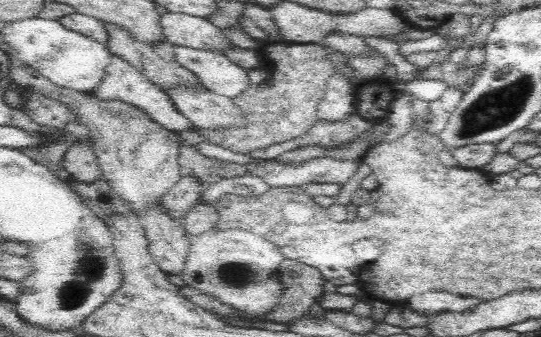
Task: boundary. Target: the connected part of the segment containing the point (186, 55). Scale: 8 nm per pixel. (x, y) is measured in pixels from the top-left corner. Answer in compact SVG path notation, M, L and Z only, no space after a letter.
M173 45L177 62L190 70L209 90L235 98L249 88L247 69L217 51Z

